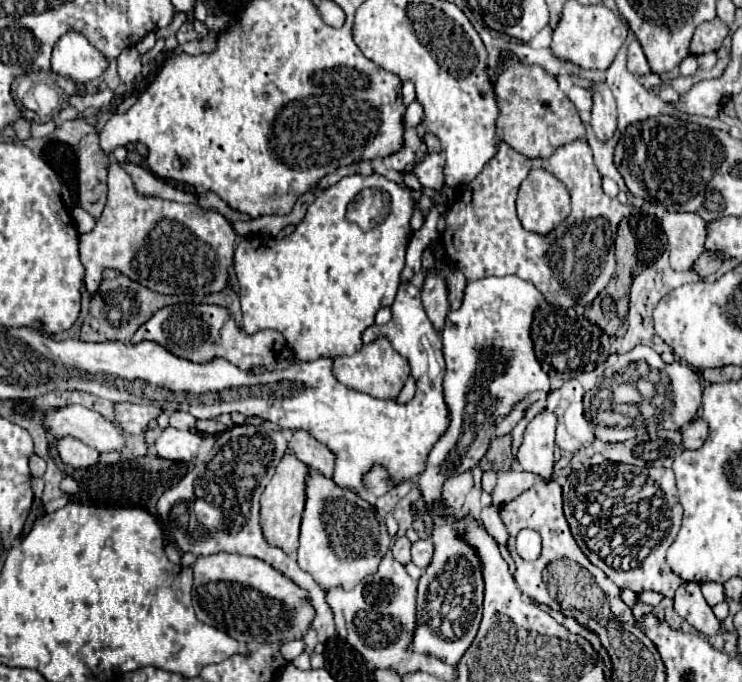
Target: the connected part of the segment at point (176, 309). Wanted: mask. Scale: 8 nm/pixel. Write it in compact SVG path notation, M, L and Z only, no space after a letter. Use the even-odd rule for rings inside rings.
M169 305L165 309L159 309L145 325L137 329L131 343L141 343L145 339L159 343L173 355L189 361L203 363L213 357L223 357L243 371L251 371L253 367L277 365L277 357L287 345L279 331L267 329L255 335L247 335L235 325L229 311L217 305Z

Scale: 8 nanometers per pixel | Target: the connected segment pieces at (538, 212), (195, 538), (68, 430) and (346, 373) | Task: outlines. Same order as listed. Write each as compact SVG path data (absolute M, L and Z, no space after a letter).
M543 169L529 171L527 179L521 183L517 193L517 215L521 225L529 233L547 235L555 231L555 227L559 227L559 223L563 223L563 219L567 219L569 213L571 213L571 197L567 187L563 187L563 183L559 183L559 179L555 179L549 171Z
M235 425L227 431L223 431L209 457L203 463L197 463L175 487L167 489L159 501L157 501L157 511L159 517L165 525L165 529L171 533L173 541L177 543L177 547L181 551L191 551L195 555L215 555L215 553L239 553L239 555L249 555L249 557L257 557L269 565L273 565L275 569L279 569L285 577L293 579L299 587L309 591L309 599L311 605L315 607L315 621L313 627L321 627L327 625L327 633L329 637L335 635L335 625L333 625L333 613L329 609L329 605L325 603L325 591L313 581L313 577L305 571L299 569L297 561L289 555L285 555L279 547L273 547L267 543L267 539L263 537L263 529L261 529L261 517L259 517L259 497L265 489L265 485L271 481L275 467L279 463L279 459L285 455L287 451L287 439L283 437L281 431L269 429L269 427L255 427L255 425Z
M69 405L55 413L45 413L43 425L49 429L49 435L57 439L65 435L77 437L79 441L97 449L99 453L123 451L127 443L125 435L117 425L81 405Z
M383 337L363 345L363 349L351 357L333 359L333 375L335 379L339 379L339 383L343 383L345 387L353 391L361 391L377 399L395 399L401 393L409 373L411 369L409 369L407 359L391 347L389 339L383 339Z

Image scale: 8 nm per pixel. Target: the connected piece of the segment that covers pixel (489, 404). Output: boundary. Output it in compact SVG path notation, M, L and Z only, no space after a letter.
M517 275L481 277L477 281L467 283L463 305L459 307L459 311L447 313L441 339L447 363L447 373L443 379L443 395L449 409L449 427L431 449L427 457L427 467L419 475L419 489L427 503L433 503L439 497L443 481L447 477L459 475L479 465L479 459L483 459L483 455L487 453L495 423L499 423L513 409L517 401L523 401L529 393L535 391L545 391L545 393L551 391L549 377L541 371L541 365L537 363L537 357L533 353L533 343L529 337L533 311L541 301L543 295L535 289L535 285L525 279L519 279Z

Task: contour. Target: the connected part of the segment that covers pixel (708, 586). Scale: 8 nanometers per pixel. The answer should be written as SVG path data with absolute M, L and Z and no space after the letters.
M705 583L705 585L701 585L701 591L703 591L705 601L707 601L711 607L715 607L715 605L719 605L719 603L725 601L723 585L721 585L721 583Z

